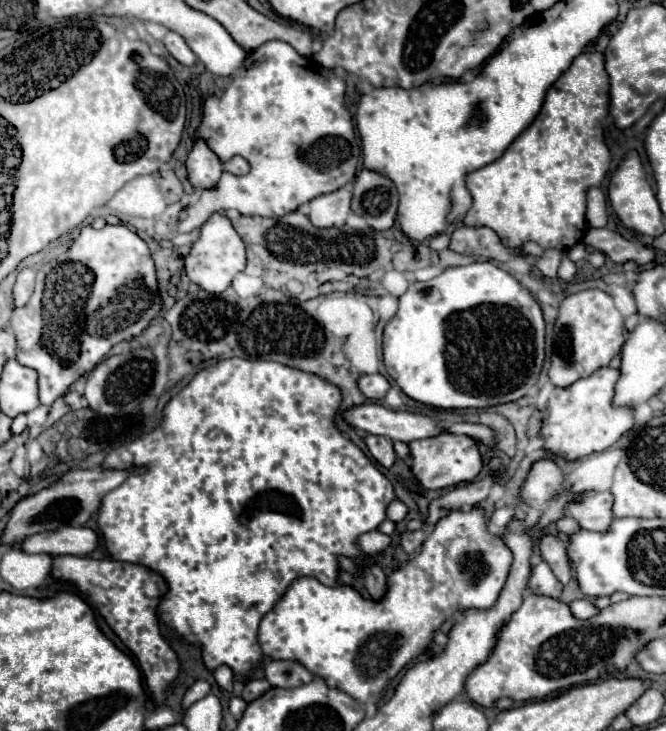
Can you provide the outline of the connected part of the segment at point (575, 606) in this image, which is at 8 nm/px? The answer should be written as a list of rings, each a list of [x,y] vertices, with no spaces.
[[[588,599],[572,601],[572,603],[570,603],[570,609],[572,609],[572,613],[574,613],[578,619],[590,619],[590,617],[598,615],[598,611],[600,611],[600,609],[598,609],[592,601],[588,601]]]

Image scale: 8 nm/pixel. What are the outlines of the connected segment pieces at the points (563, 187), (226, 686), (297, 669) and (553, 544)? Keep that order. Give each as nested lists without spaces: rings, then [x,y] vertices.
[[[590,51],[578,55],[570,69],[548,89],[544,105],[536,119],[524,129],[506,153],[494,163],[468,175],[466,183],[474,197],[470,211],[464,217],[464,225],[486,225],[494,229],[502,241],[514,249],[522,249],[526,239],[536,241],[542,249],[556,247],[568,249],[582,241],[586,223],[586,195],[590,187],[600,187],[610,169],[610,149],[604,141],[604,117],[610,107],[610,79],[604,69],[604,53]]]
[[[226,665],[218,667],[213,672],[214,678],[219,685],[225,691],[232,692],[234,675],[233,671]]]
[[[274,659],[266,665],[264,673],[272,687],[282,687],[282,689],[292,689],[312,681],[312,673],[300,661],[292,661],[292,659],[286,661]]]
[[[542,535],[540,537],[540,555],[542,559],[550,565],[550,569],[554,571],[554,575],[558,577],[558,581],[562,585],[566,585],[572,577],[572,569],[570,569],[570,561],[566,555],[566,545],[554,537],[554,535]]]

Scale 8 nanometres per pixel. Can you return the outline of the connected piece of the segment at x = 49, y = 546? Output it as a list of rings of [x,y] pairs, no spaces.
[[[90,527],[56,529],[50,533],[38,533],[22,543],[26,553],[48,553],[48,555],[88,555],[100,543],[100,537]]]

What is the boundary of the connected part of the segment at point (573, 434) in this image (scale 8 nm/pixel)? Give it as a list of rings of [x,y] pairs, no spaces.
[[[602,367],[586,379],[578,379],[570,387],[556,387],[548,399],[548,417],[542,421],[540,435],[544,449],[560,459],[576,461],[594,451],[612,447],[628,429],[632,429],[632,411],[612,407],[614,383],[618,381],[618,369]]]

